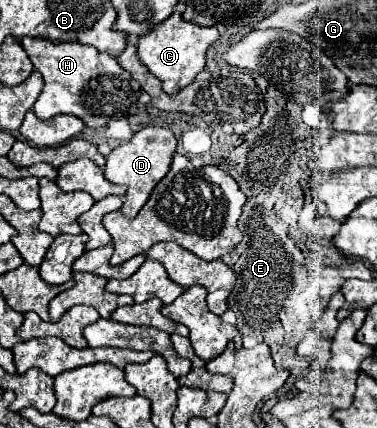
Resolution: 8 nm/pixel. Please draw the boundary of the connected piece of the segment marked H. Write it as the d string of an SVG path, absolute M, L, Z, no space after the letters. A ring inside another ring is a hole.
M23 37L21 45L33 67L43 75L45 87L33 107L39 119L51 119L61 113L75 115L91 129L105 127L109 119L129 117L137 111L139 83L109 53L97 53L93 47L79 43L51 43L47 39Z

